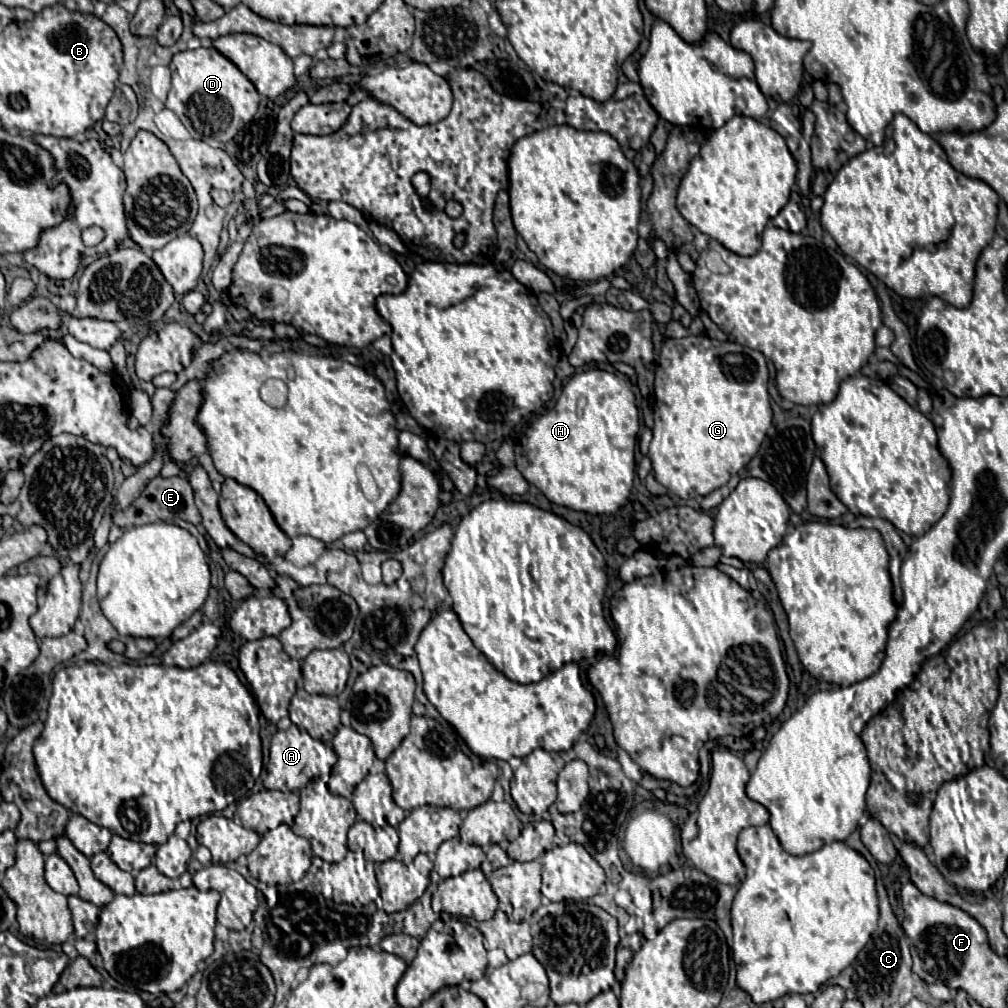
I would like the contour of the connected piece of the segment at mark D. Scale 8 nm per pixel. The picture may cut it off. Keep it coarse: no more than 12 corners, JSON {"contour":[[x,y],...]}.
{"contour":[[217,49],[175,53],[165,105],[191,137],[227,143],[255,85]]}

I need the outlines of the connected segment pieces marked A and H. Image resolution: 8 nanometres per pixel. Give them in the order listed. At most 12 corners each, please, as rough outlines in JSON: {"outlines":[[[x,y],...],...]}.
{"outlines":[[[291,725],[271,739],[267,789],[327,783],[337,755]],[[591,368],[526,428],[521,475],[609,515],[635,477],[631,383]]]}

